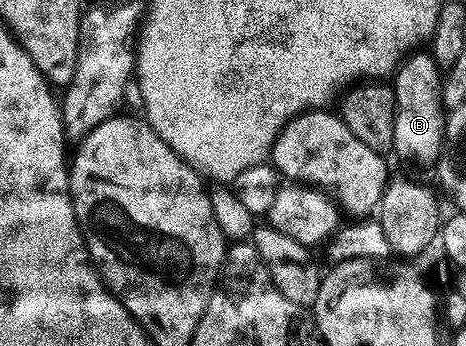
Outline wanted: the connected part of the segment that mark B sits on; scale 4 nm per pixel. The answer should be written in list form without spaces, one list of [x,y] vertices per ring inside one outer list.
[[[416,51],[407,56],[393,74],[392,88],[395,97],[393,152],[402,157],[415,157],[422,165],[433,166],[446,143],[448,113],[444,108],[444,77],[431,54]]]

